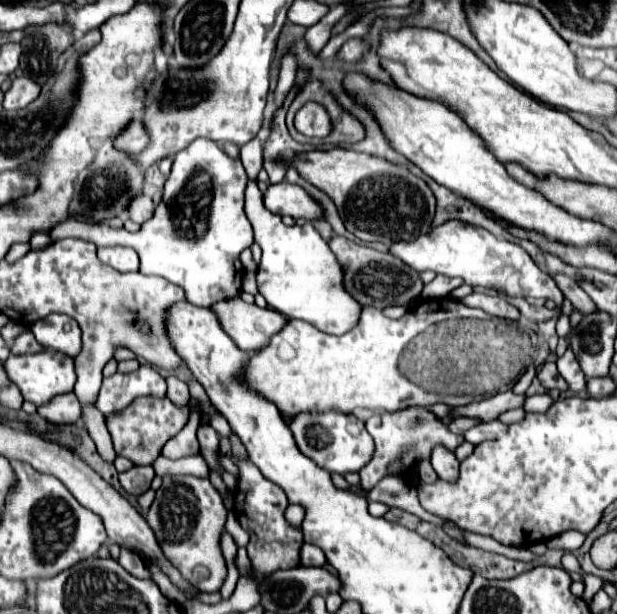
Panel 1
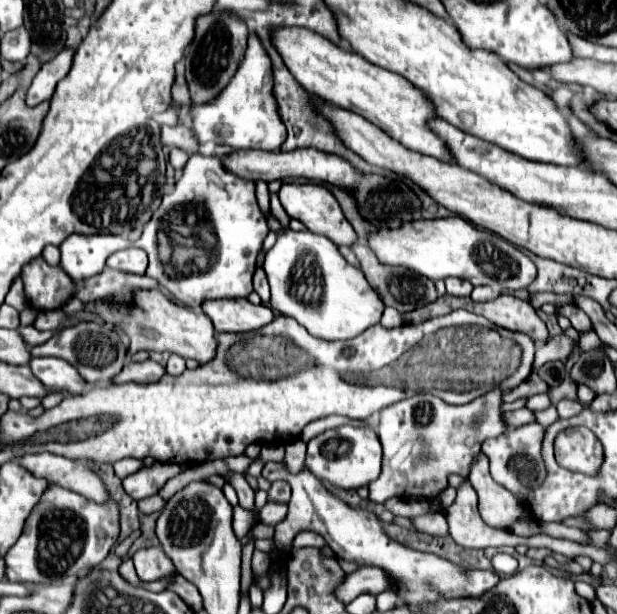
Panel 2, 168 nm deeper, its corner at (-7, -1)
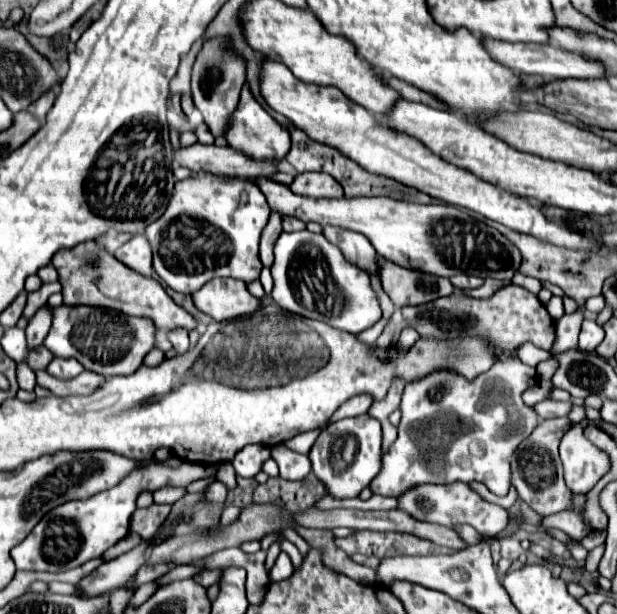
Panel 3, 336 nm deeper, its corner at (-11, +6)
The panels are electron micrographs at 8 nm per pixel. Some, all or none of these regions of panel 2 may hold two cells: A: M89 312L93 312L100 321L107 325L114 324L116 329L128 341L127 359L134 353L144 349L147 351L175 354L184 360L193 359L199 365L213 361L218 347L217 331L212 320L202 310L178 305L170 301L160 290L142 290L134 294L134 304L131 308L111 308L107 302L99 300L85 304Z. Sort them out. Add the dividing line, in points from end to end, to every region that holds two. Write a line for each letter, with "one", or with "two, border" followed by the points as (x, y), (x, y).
A: one

